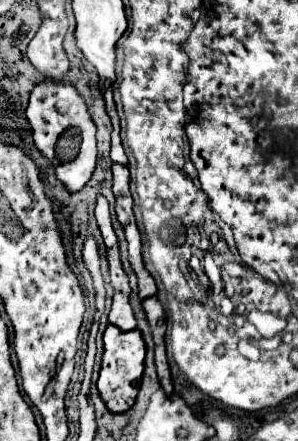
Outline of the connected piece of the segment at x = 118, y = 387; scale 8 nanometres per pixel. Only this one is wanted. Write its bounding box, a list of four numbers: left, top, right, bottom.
[97,325,145,413]

